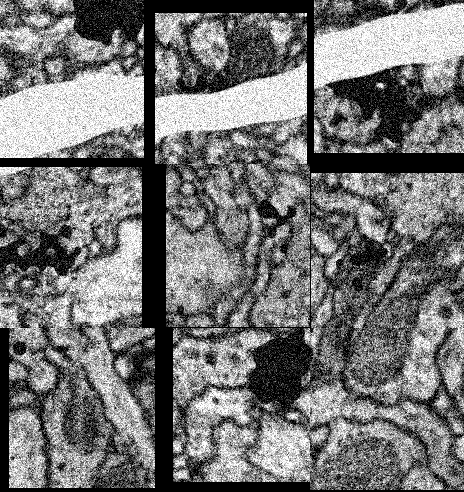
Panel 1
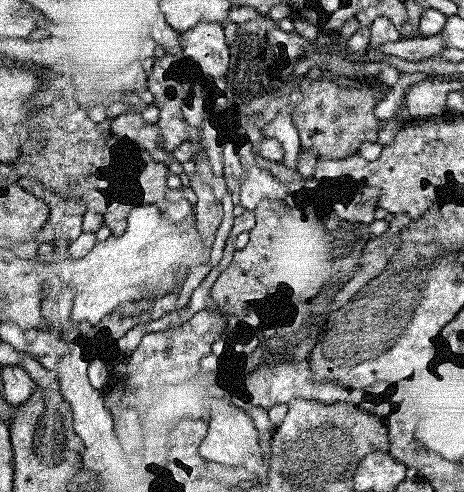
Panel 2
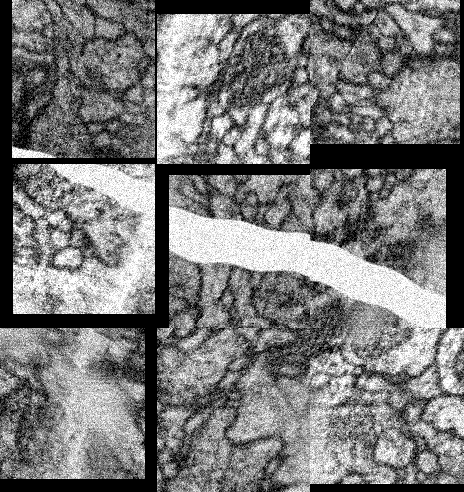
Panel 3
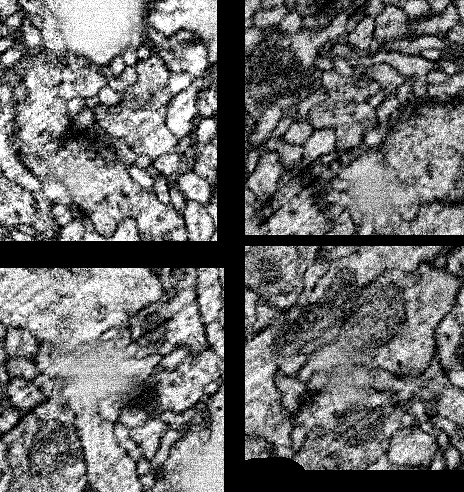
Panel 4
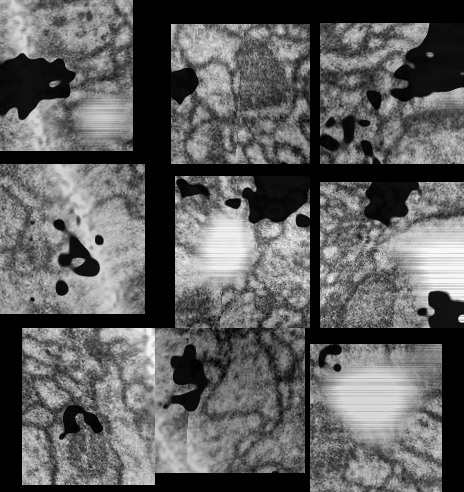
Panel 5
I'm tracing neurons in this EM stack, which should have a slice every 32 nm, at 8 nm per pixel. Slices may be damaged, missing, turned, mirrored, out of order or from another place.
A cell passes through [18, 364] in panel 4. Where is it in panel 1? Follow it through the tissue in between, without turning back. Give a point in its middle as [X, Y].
[13, 373]

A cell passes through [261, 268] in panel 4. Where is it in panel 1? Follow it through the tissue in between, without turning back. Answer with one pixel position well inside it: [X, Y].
[285, 314]

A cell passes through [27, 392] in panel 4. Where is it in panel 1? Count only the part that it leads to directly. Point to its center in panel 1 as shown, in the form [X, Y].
[41, 375]

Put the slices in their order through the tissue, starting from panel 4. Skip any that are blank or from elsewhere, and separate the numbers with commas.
4, 3, 5, 2, 1

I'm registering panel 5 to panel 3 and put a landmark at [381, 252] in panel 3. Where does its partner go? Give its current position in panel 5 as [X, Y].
[369, 282]

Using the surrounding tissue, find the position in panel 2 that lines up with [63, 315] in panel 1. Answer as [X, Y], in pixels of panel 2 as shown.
[65, 311]

